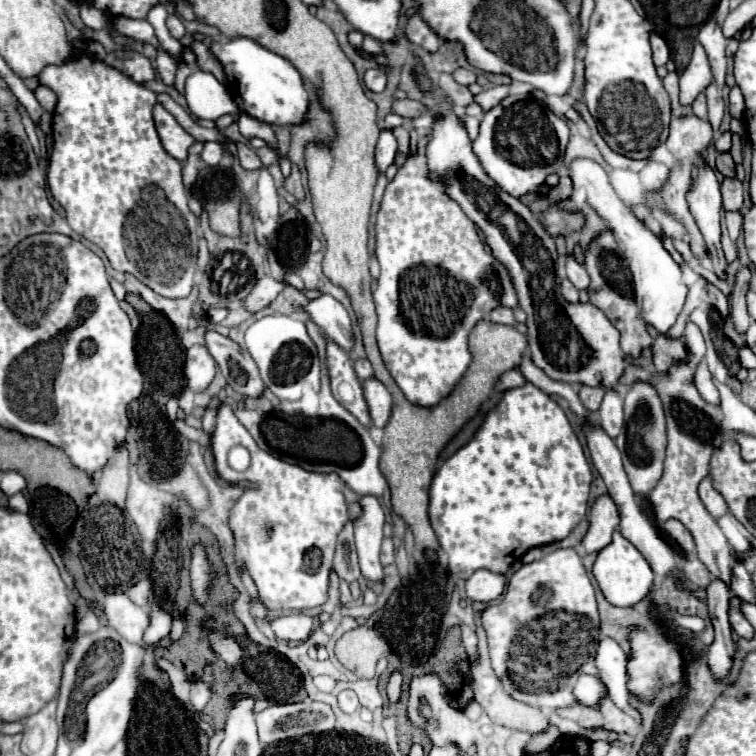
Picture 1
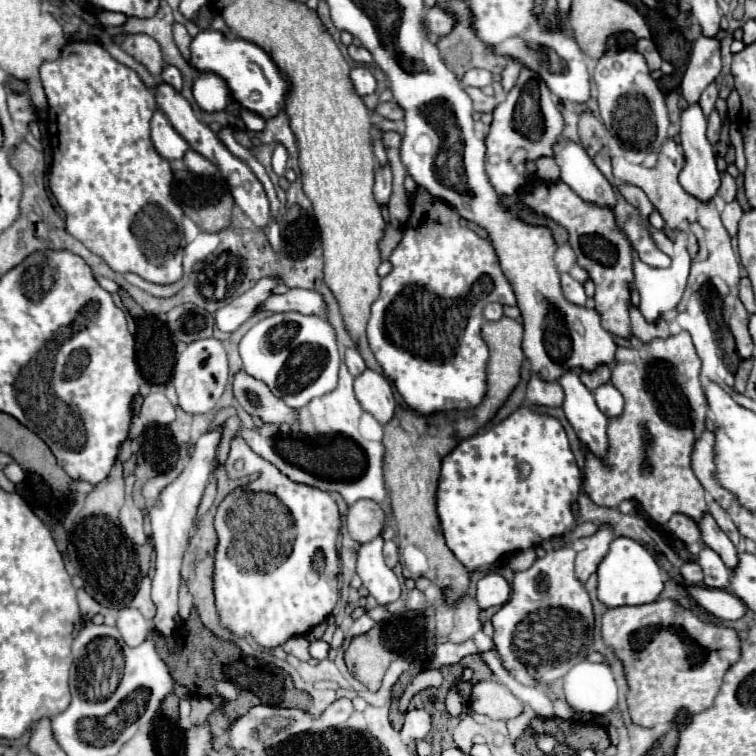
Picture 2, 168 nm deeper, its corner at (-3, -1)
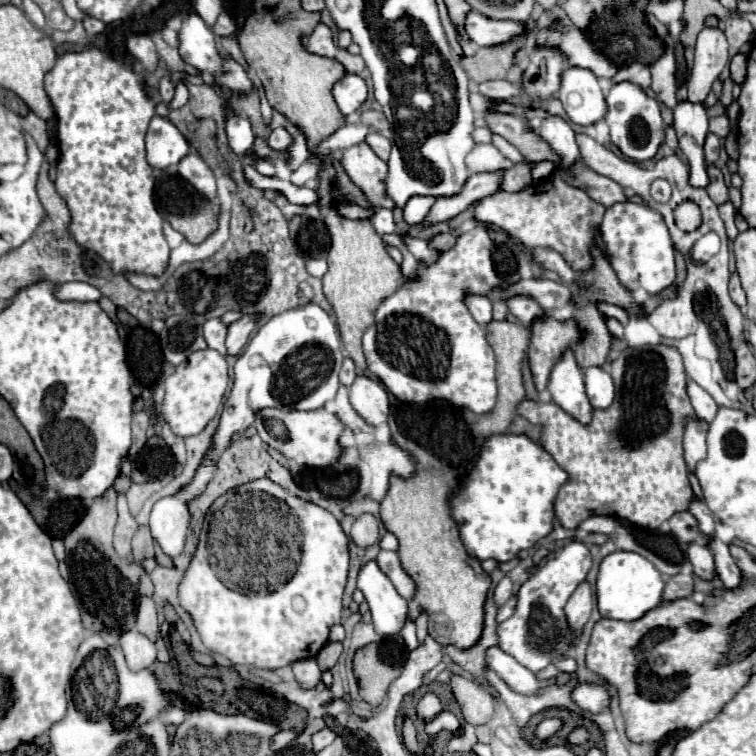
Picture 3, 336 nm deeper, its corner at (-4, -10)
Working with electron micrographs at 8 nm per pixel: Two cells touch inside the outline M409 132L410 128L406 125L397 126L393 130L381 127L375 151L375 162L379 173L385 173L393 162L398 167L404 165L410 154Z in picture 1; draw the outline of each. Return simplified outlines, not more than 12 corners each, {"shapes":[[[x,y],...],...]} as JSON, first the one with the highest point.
{"shapes":[[[393,128],[398,143],[395,163],[398,167],[410,154],[410,128]],[[381,127],[375,151],[379,173],[395,162],[393,130]]]}

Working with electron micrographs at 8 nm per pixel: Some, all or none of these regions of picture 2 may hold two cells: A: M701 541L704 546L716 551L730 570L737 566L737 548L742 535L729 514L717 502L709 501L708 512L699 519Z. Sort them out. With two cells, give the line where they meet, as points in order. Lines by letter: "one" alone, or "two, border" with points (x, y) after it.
A: two, border (707, 512), (720, 529), (735, 546)

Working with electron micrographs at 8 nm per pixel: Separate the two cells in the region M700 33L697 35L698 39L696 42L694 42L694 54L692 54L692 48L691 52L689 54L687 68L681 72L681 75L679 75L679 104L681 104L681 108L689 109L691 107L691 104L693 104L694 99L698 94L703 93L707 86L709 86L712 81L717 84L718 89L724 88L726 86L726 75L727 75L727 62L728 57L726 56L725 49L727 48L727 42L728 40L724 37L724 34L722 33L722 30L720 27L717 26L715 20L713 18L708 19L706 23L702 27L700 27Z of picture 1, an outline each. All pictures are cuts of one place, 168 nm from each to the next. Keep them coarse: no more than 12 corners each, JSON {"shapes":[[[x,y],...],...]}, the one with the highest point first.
{"shapes":[[[713,18],[700,27],[704,47],[718,89],[726,86],[728,40]],[[694,42],[679,75],[679,104],[689,109],[713,81],[704,47]]]}

